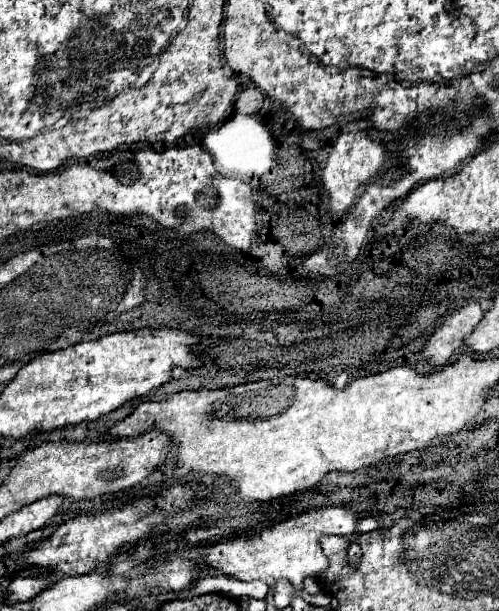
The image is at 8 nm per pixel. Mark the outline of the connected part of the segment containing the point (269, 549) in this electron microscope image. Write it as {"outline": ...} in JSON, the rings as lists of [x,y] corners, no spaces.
{"outline":[[[329,506],[315,508],[301,516],[287,518],[271,528],[261,532],[248,532],[217,542],[203,550],[203,562],[229,574],[237,580],[261,580],[273,587],[277,580],[289,580],[297,590],[303,589],[305,578],[317,578],[321,570],[329,566],[327,556],[323,554],[321,540],[323,536],[349,536],[355,534],[359,526],[359,516],[351,506]]]}

